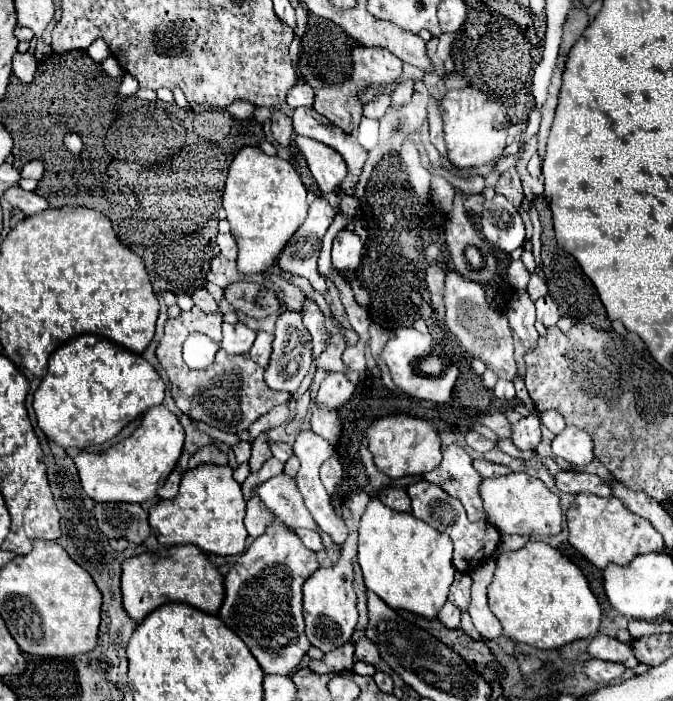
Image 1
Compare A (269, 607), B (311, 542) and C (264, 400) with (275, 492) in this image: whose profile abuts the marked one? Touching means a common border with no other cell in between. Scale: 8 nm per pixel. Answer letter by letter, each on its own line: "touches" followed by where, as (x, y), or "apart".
A: touches (285, 524)
B: touches (307, 528)
C: apart

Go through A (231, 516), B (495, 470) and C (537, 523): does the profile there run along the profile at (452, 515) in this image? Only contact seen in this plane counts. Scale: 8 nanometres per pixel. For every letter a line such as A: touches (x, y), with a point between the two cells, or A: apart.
A: apart
B: apart
C: touches (493, 526)

